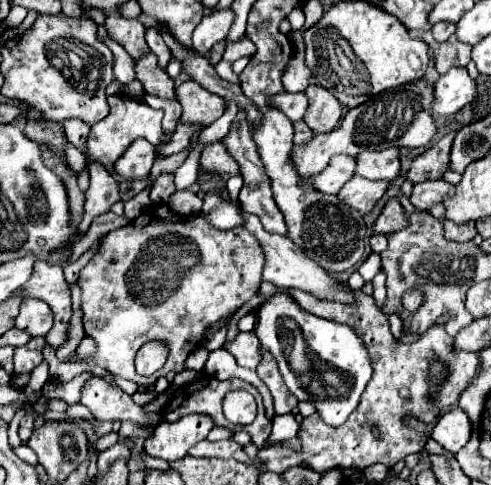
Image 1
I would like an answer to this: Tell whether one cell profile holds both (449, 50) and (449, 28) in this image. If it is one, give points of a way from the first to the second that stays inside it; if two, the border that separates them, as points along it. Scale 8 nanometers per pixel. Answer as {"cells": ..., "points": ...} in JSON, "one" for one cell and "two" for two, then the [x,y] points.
{"cells":"two","points":[[431,31],[432,35],[434,36],[434,39],[436,39],[436,41],[439,42],[447,41],[453,34],[455,34]]}

